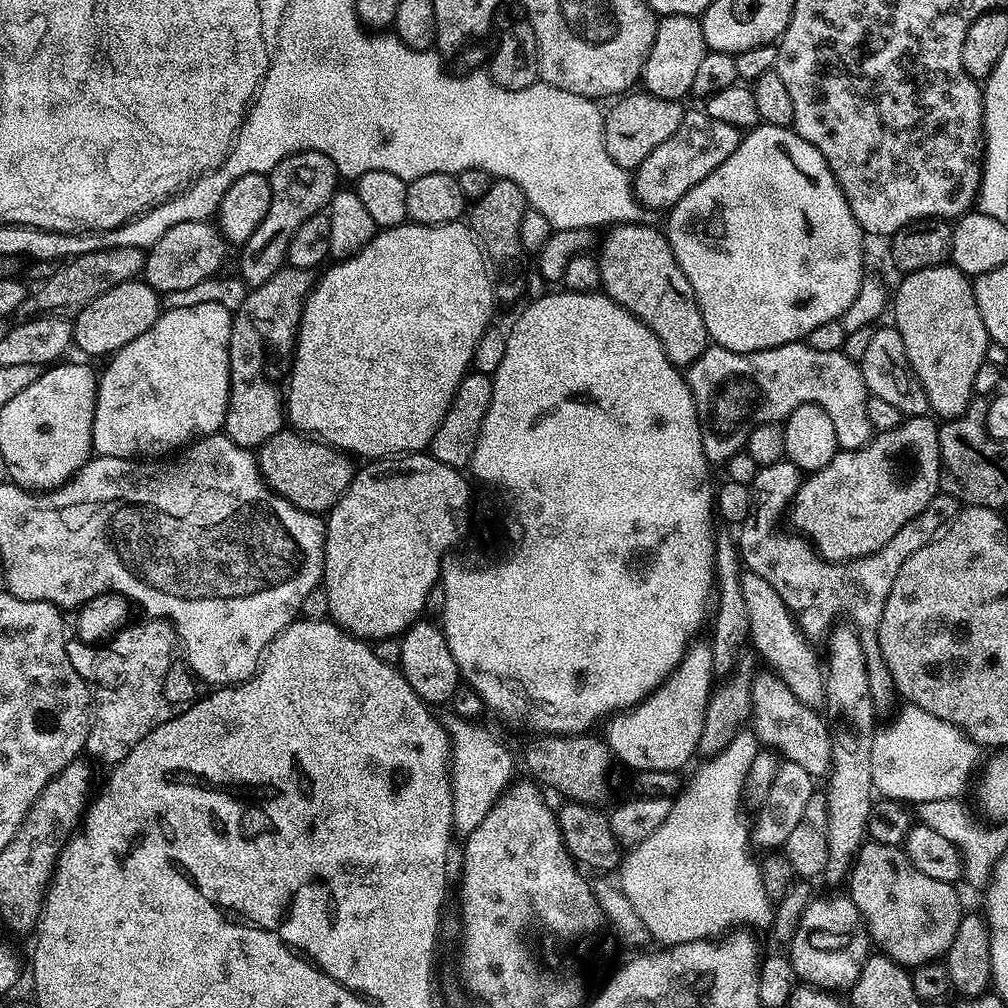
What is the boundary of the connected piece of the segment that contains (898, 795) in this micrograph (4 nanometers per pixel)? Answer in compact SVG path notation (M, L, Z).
M905 703L904 709L889 722L888 725L877 727L876 737L874 738L874 754L870 754L870 766L872 767L872 787L885 800L898 800L907 802L909 805L918 806L922 802L934 802L935 800L954 800L963 797L964 791L968 788L968 783L972 780L972 775L976 772L976 763L980 760L982 755L981 749L976 743L966 735L965 732L955 728L950 722L946 722L942 718L934 718L934 714L930 714L926 710L922 710L918 706Z

